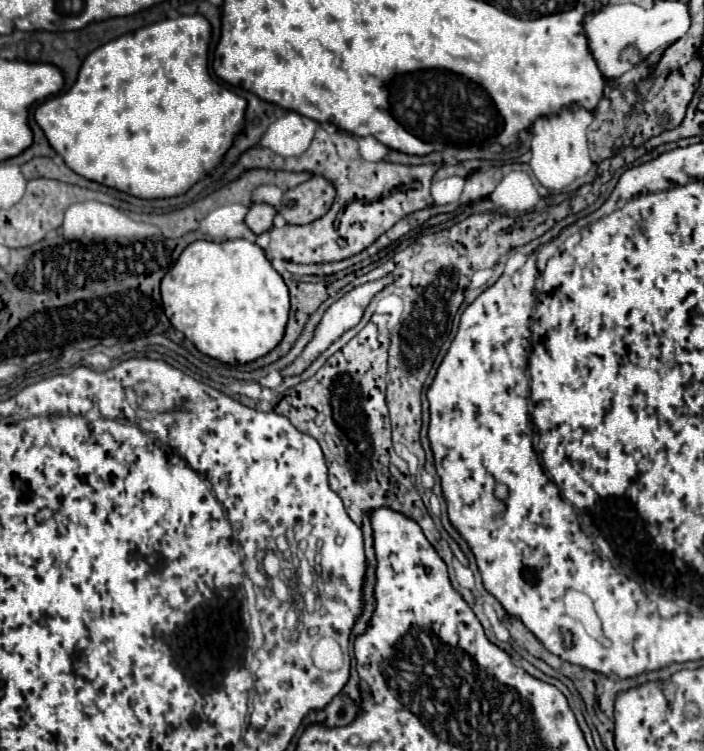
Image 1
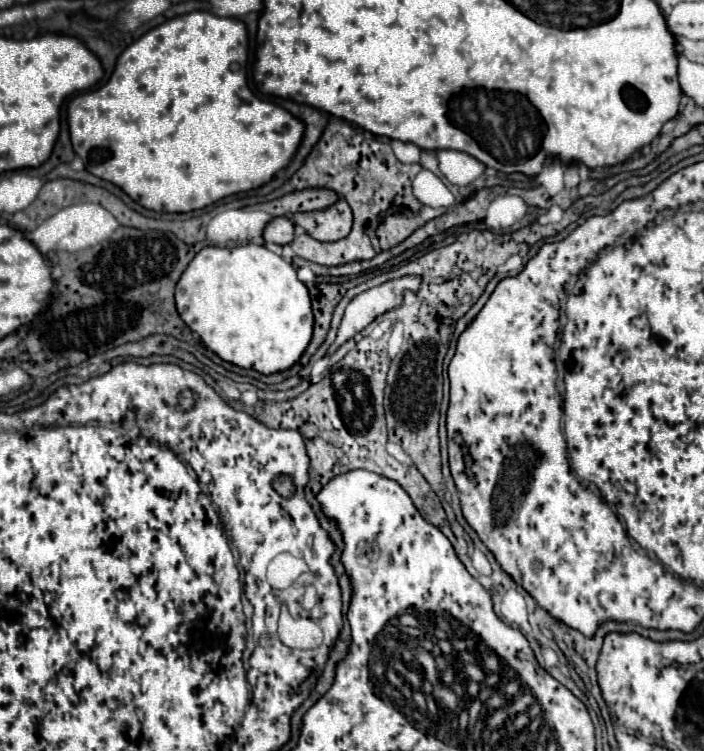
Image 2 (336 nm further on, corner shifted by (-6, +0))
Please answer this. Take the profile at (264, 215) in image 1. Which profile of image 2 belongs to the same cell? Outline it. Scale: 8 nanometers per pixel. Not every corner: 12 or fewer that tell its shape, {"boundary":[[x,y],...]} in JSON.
{"boundary":[[274,217],[264,241],[286,245],[294,239],[294,223]]}

